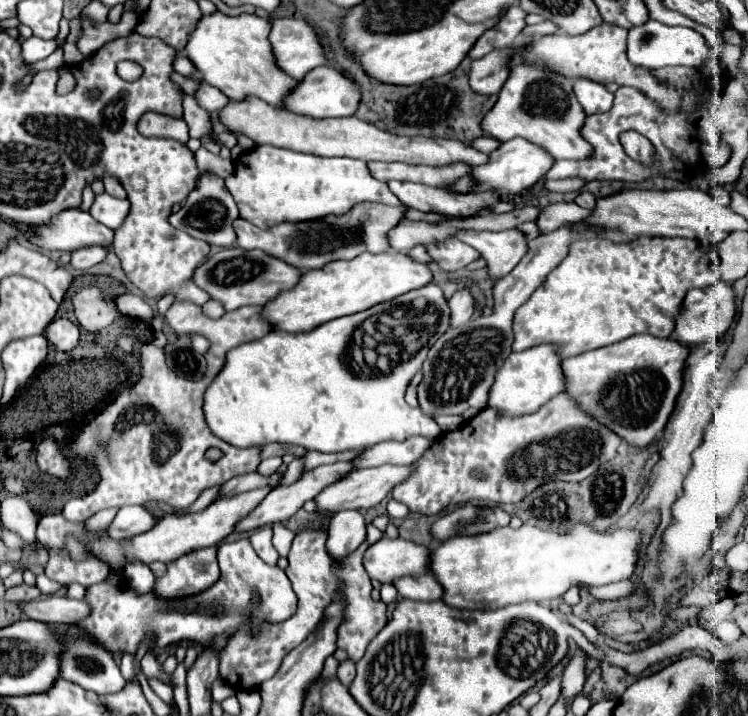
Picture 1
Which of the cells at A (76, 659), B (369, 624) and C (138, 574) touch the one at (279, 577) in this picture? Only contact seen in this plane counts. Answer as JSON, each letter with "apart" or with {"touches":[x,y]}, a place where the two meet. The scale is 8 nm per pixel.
{"A":{"touches":[92,639]},"B":{"touches":[268,622]},"C":{"touches":[135,589]}}

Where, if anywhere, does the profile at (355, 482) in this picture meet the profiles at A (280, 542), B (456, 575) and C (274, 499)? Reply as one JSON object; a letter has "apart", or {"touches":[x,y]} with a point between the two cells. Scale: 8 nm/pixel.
{"A":"apart","B":"apart","C":{"touches":[333,484]}}

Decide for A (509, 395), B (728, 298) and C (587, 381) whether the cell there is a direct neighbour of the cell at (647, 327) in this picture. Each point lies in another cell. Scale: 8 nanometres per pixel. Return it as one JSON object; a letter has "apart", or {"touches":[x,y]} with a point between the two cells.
{"A":{"touches":[542,343]},"B":{"touches":[683,300]},"C":{"touches":[618,341]}}

